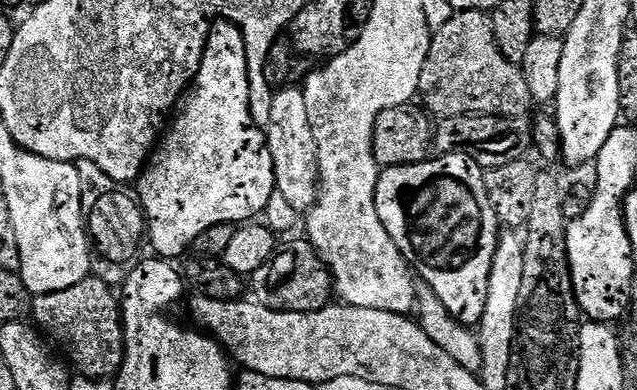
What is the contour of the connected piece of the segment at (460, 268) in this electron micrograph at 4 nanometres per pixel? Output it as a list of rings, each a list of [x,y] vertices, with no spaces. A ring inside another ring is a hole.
[[[444,153],[419,165],[392,165],[379,172],[374,198],[384,231],[388,231],[407,265],[426,280],[425,288],[438,296],[461,325],[477,326],[488,303],[488,279],[500,236],[500,222],[488,199],[484,170],[463,153]]]

